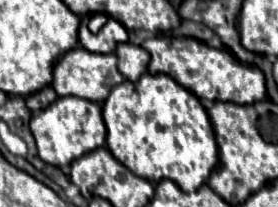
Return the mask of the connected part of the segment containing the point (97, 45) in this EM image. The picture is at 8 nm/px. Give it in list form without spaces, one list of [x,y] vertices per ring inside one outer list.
[[[109,18],[109,22],[97,34],[91,34],[89,28],[87,28],[87,20],[83,20],[81,22],[81,28],[79,28],[79,42],[89,52],[109,54],[109,52],[115,52],[117,44],[127,42],[127,30],[117,20]]]

